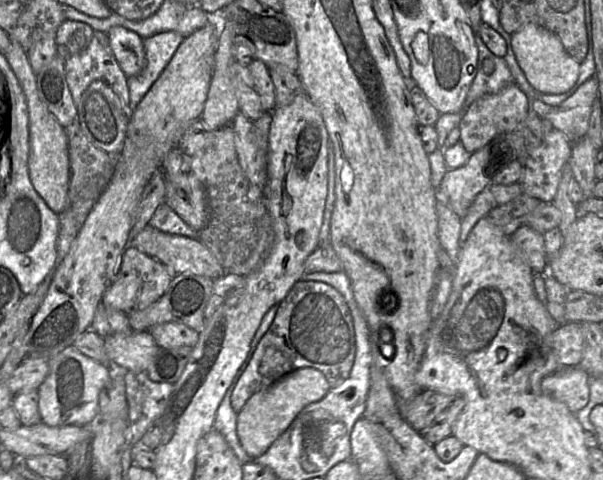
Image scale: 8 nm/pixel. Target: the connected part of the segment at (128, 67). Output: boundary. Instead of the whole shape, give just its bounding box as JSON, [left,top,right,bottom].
[107,26,146,78]

